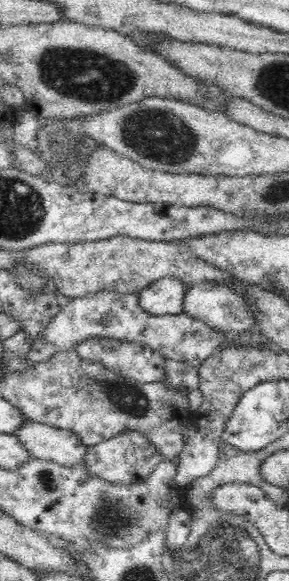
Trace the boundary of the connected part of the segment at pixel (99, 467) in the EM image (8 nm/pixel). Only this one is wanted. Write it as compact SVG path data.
M126 431L96 446L88 446L83 462L87 471L101 482L130 487L146 483L163 460L162 456L158 456L156 447L148 442L148 437L138 431Z

